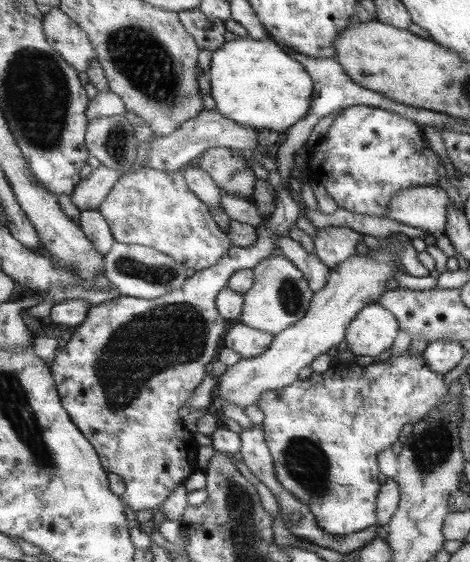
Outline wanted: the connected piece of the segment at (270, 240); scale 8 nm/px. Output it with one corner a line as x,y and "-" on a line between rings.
289,47
281,48
306,66
314,80
315,94
313,94
311,112
307,112
303,120
293,125
286,132
287,135
279,147
277,159
279,178
273,180
274,189
277,191
277,203
270,219
257,228
259,238
257,243
254,246
249,246
248,249
232,246
229,253
223,256
215,266
204,271
196,271
180,289
171,291
165,296
151,300
134,296
121,296
102,302
97,306
91,305
87,318
75,328
73,338
60,352
57,352
51,362
50,367
56,380
57,390
60,391
61,400
64,407
68,409
72,421
88,437
89,443
93,444
97,453
100,454
107,473
114,473
123,478
127,486
125,495
122,496
124,504
131,507
134,512
140,510
153,511
153,524
157,530
159,530
159,525
167,521
167,514
161,510
161,505
165,504
165,500
173,494
175,488
184,485
191,474
199,471
197,466
199,444
195,442
195,434
185,427
183,417
179,416
179,408
183,408
183,404
190,400
192,392
210,373
210,365
219,352
219,346
224,340
223,335
228,334
227,324
229,322
221,316
216,298
228,286
229,281
237,271
254,269
264,260
271,258
277,249
277,241
279,241
280,236
290,234
297,218
302,215
301,207
284,187
285,185
289,186
291,174
297,172
295,152
307,144
307,138
311,136
313,128
319,124
321,118
325,118
329,114
341,114
341,111
351,108
351,106
366,105
388,109
417,121
422,127
431,126
434,129
448,124
448,120
450,120
448,115
393,102
391,98
387,98
386,94
379,94
357,84
346,73
345,67
337,59
311,58
293,51

